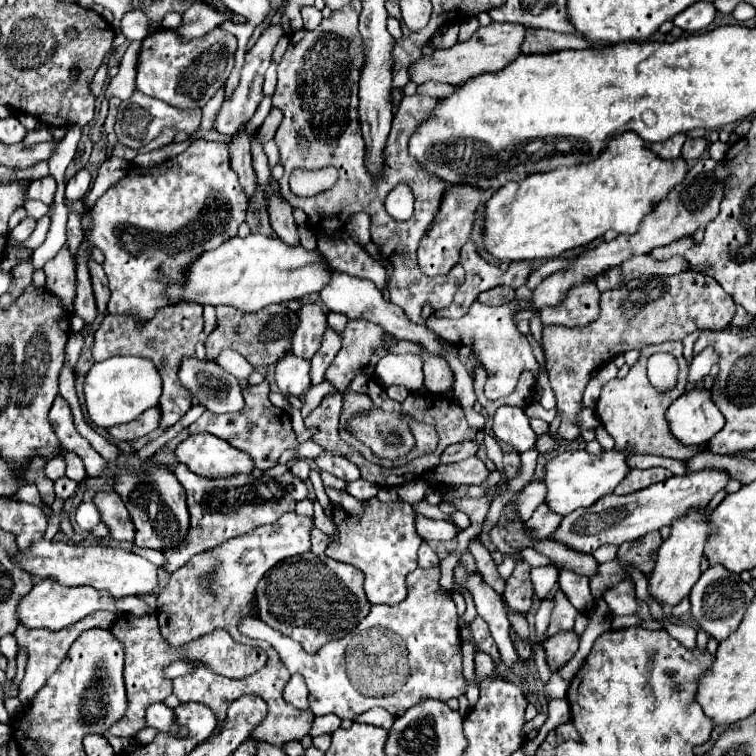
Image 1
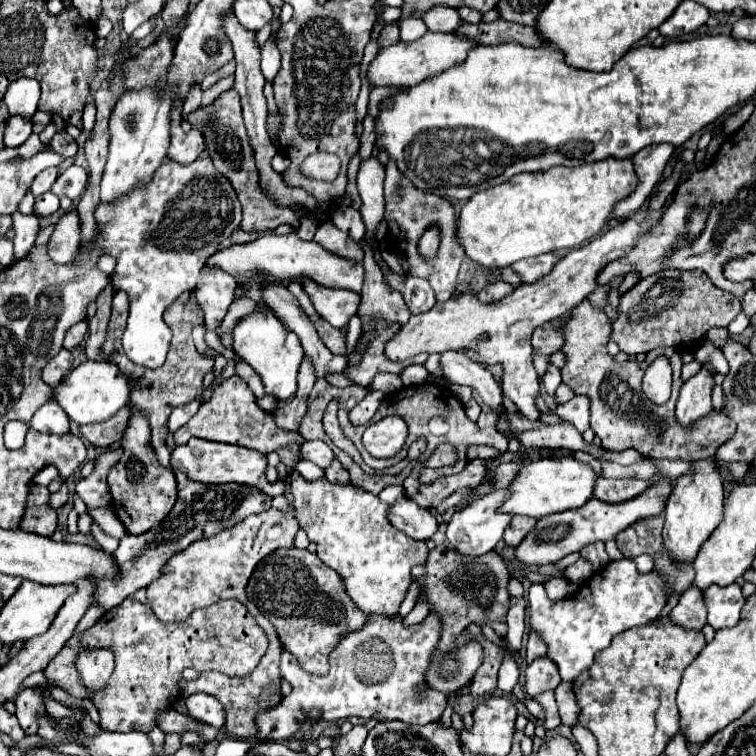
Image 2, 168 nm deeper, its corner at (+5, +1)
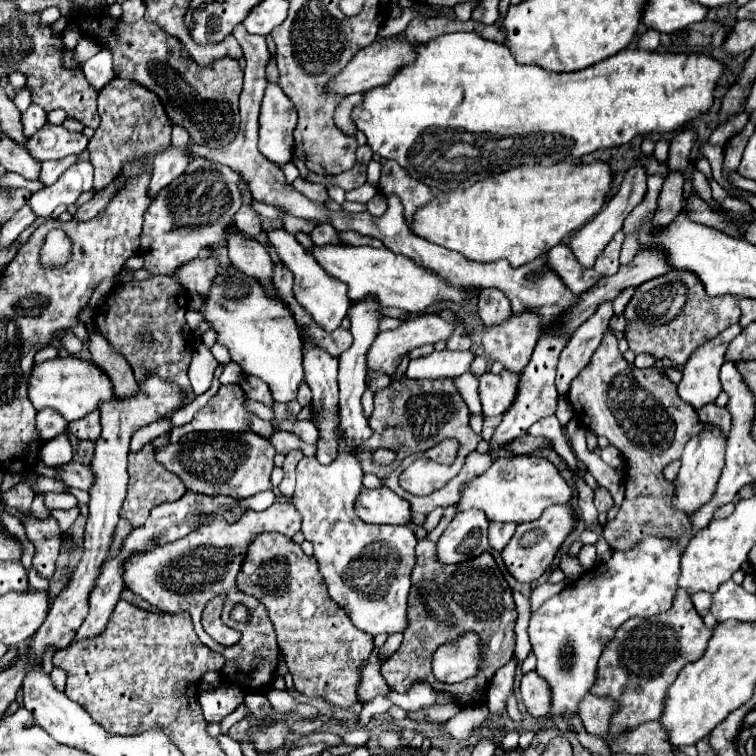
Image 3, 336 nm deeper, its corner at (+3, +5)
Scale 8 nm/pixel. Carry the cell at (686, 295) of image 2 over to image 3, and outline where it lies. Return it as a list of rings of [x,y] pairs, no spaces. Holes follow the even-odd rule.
[[[670,270],[664,276],[648,280],[636,288],[626,310],[626,340],[634,354],[648,352],[654,358],[668,358],[678,366],[688,362],[688,356],[718,336],[724,328],[740,320],[740,306],[736,296],[706,296],[704,284],[692,276],[692,272]]]

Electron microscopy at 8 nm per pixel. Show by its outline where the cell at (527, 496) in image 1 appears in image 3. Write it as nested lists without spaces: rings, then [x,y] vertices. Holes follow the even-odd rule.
[[[470,508],[458,512],[442,538],[438,540],[438,558],[444,564],[464,562],[488,550],[488,518],[484,512]]]

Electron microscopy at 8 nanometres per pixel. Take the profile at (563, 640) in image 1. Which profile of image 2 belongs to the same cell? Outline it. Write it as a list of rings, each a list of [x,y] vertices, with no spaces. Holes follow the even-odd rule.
[[[546,656],[534,660],[526,668],[524,676],[526,676],[524,690],[530,698],[534,698],[546,690],[556,690],[556,686],[560,684],[558,668],[554,668],[554,664],[550,664],[550,660],[546,660]]]

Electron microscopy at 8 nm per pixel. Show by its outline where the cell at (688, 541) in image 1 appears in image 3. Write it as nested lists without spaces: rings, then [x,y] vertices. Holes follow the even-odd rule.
[[[720,428],[702,432],[686,444],[684,454],[682,454],[682,466],[680,466],[680,472],[674,480],[674,486],[676,486],[674,498],[672,498],[674,510],[686,512],[688,516],[692,516],[704,504],[708,504],[708,500],[712,500],[712,496],[716,492],[716,484],[720,480],[720,472],[724,468],[724,450],[726,450],[726,442],[724,442]]]

